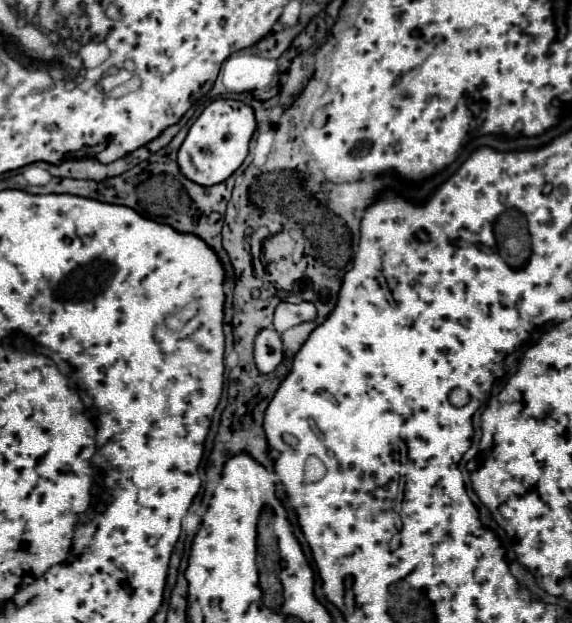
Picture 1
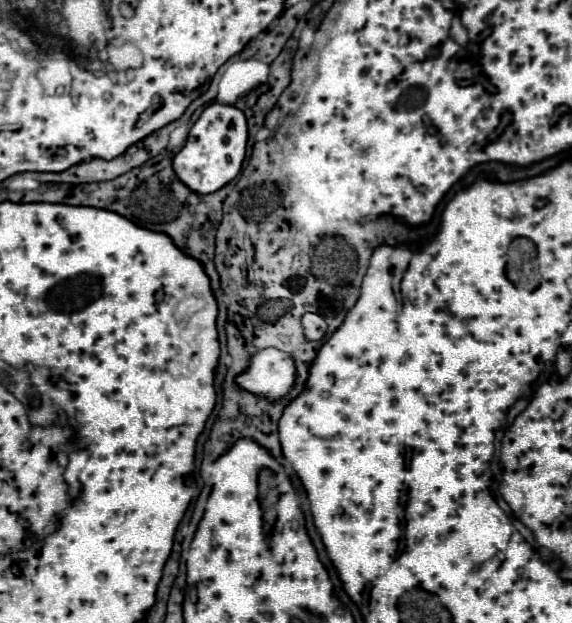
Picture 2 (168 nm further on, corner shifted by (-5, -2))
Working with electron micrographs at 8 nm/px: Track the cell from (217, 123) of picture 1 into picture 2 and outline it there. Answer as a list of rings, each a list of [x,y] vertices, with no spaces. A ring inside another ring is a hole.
[[[212,103],[202,111],[198,121],[190,129],[186,145],[174,155],[174,173],[194,193],[214,193],[240,173],[246,155],[246,141],[248,127],[244,113],[232,105]]]

